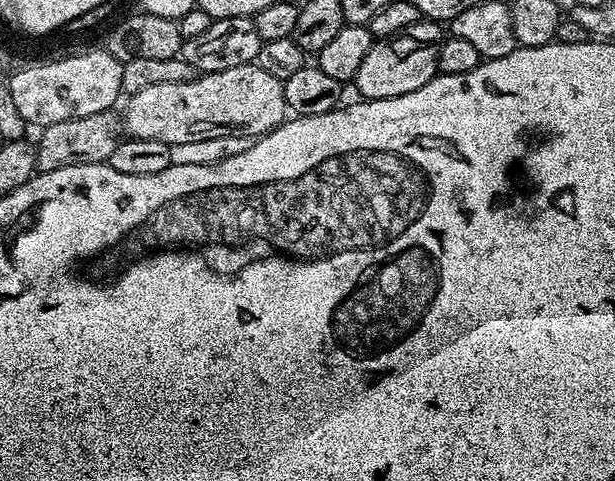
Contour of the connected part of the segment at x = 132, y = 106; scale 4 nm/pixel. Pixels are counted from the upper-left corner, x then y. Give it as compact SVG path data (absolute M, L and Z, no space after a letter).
M255 63L238 65L238 69L226 69L209 75L201 74L192 83L182 85L150 85L147 89L138 89L127 100L122 115L122 131L127 138L162 141L166 144L182 141L206 141L210 137L259 137L267 135L285 122L289 114L284 96L284 85L278 77L270 77Z

